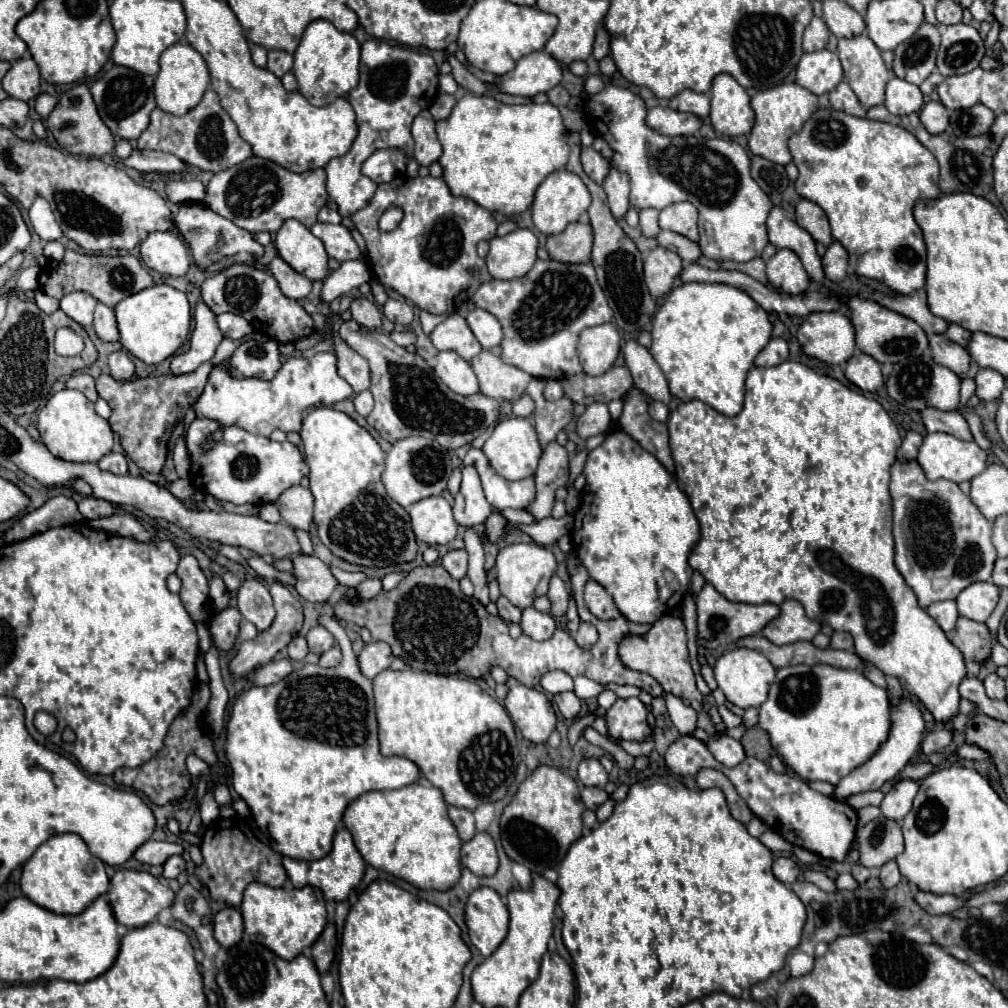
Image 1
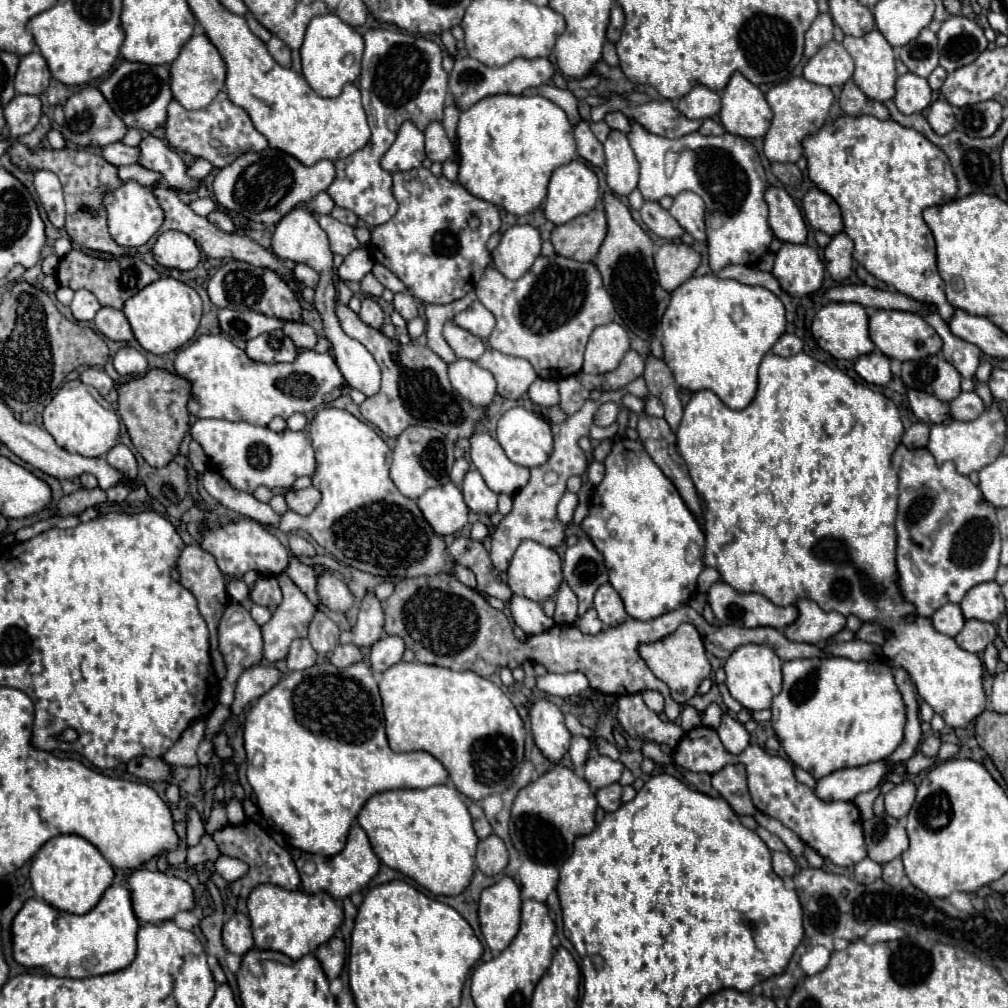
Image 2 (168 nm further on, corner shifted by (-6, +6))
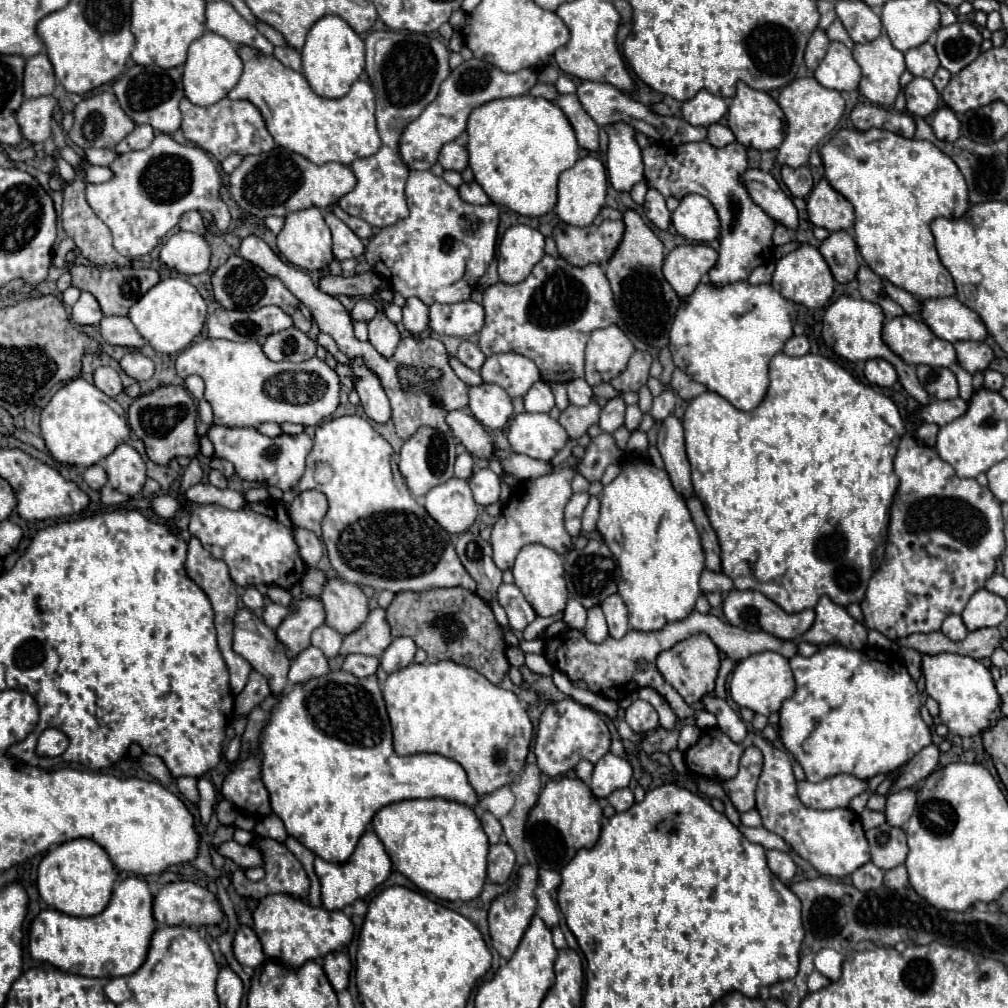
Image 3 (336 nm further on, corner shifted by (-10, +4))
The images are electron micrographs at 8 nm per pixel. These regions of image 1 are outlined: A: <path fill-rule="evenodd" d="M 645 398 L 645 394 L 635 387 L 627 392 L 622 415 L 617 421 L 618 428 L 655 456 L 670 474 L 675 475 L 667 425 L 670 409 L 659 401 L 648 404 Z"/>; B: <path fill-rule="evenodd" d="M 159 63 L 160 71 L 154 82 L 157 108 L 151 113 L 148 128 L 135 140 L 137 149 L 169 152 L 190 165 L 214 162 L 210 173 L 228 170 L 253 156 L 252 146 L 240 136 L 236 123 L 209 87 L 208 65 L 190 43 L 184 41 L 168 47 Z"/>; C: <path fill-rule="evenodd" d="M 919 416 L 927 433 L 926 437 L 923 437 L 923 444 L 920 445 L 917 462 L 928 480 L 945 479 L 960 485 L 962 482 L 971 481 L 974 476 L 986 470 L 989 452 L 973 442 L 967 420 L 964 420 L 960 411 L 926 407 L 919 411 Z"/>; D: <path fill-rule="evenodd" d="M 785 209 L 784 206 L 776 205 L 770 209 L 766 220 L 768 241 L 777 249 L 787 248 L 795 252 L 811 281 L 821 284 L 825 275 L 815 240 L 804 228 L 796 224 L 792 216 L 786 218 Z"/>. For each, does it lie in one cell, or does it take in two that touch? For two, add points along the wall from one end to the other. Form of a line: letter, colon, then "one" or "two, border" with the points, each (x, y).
A: two, border (649, 404), (647, 406), (647, 413), (653, 419), (666, 423)
B: two, border (209, 88), (203, 93), (201, 99), (194, 107), (181, 115), (174, 115), (157, 107)
C: two, border (927, 433), (944, 431), (962, 440), (972, 441)
D: one

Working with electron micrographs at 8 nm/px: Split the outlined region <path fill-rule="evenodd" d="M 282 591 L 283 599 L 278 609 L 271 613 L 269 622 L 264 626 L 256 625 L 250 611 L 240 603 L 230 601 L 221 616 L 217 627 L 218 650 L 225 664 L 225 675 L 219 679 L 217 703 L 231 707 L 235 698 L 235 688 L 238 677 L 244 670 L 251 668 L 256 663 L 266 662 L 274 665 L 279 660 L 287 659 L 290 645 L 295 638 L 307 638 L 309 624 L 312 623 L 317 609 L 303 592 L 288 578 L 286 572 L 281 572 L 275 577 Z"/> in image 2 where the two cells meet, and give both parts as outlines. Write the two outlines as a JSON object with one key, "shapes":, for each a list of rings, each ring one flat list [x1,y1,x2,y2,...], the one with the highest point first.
{"shapes":[[[281,572,275,577,278,581,279,588,282,591,283,599,278,609,271,613,269,622,261,626,262,641,263,641,263,659,262,662,274,665,279,660,287,659,290,645,295,638,307,638,309,624,312,623,317,609,303,592,288,578,286,572]],[[230,601,221,616,217,627,218,650,222,655,225,664,225,675,219,679,219,691,217,703,222,706,231,707,235,698,235,688,238,677,244,670,251,668,256,663,262,662,263,659,263,641,261,626,256,625,251,617,250,611,246,610,240,603]]]}

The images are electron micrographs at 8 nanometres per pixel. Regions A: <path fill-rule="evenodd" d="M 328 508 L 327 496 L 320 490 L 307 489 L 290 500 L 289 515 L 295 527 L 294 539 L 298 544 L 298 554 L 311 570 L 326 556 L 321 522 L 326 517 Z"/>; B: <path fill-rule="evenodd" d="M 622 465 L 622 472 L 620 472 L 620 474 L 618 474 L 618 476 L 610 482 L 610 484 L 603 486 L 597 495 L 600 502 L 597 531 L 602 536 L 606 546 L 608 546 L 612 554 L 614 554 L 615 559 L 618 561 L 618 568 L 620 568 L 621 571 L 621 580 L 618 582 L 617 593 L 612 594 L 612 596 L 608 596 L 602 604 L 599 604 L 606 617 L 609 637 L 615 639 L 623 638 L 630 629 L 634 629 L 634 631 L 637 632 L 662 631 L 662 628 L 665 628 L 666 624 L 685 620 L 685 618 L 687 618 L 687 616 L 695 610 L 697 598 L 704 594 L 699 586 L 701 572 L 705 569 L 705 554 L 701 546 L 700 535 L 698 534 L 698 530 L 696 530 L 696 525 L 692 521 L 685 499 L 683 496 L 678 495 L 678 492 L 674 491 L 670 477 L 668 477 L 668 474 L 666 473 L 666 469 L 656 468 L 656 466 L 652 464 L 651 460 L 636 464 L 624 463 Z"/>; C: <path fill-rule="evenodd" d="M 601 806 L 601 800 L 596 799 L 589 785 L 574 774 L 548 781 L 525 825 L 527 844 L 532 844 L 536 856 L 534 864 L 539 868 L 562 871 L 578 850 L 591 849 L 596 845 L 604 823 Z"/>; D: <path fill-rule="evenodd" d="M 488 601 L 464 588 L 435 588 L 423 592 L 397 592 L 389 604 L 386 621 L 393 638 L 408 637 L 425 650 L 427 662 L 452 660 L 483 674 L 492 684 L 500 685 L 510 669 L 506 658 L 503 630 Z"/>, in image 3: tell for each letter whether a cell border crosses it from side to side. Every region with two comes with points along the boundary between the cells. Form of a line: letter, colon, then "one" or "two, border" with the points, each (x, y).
A: two, border (295, 529), (304, 527), (321, 538)
B: two, border (617, 592), (625, 603), (628, 624), (631, 628)
C: one
D: one

